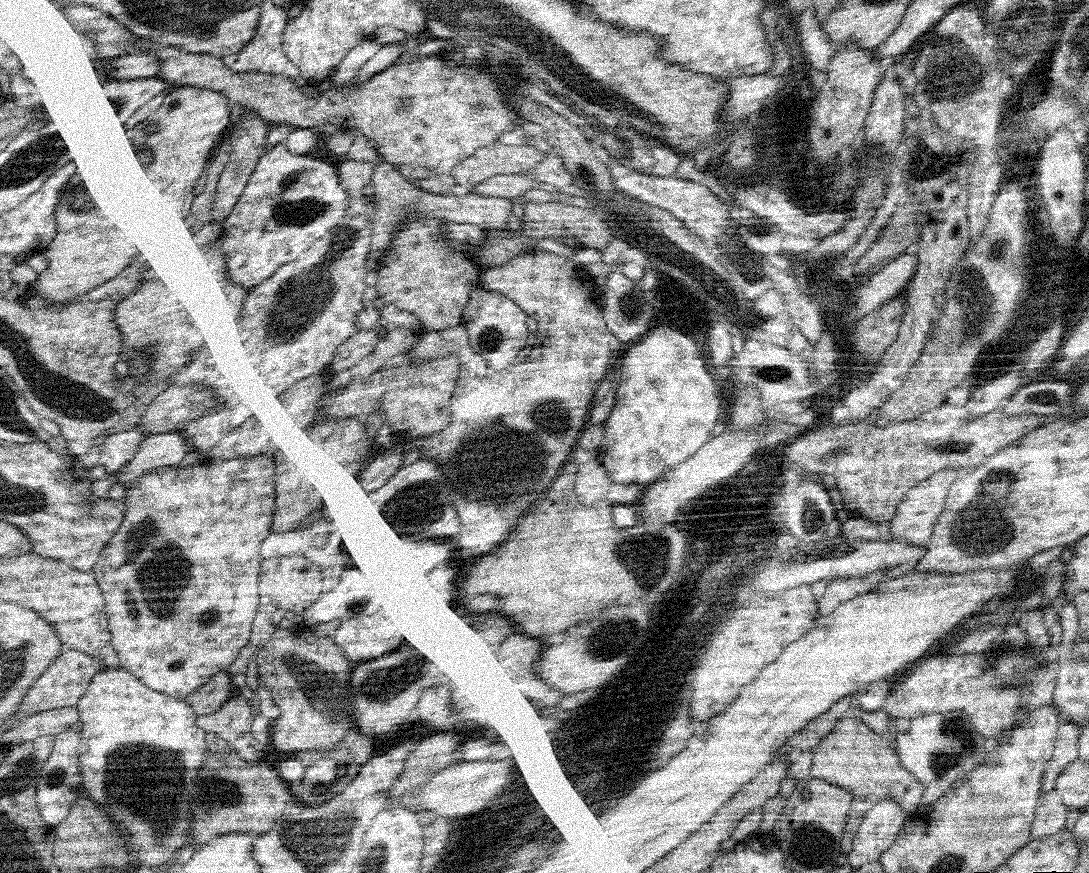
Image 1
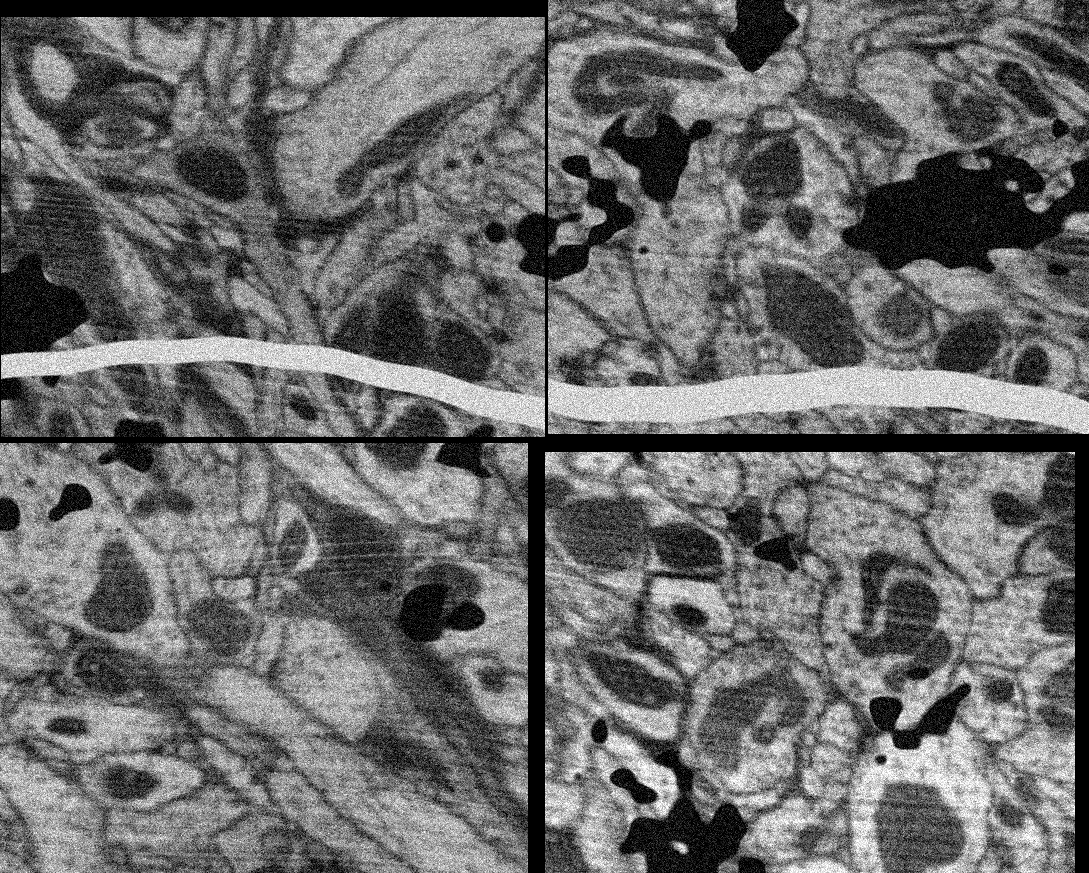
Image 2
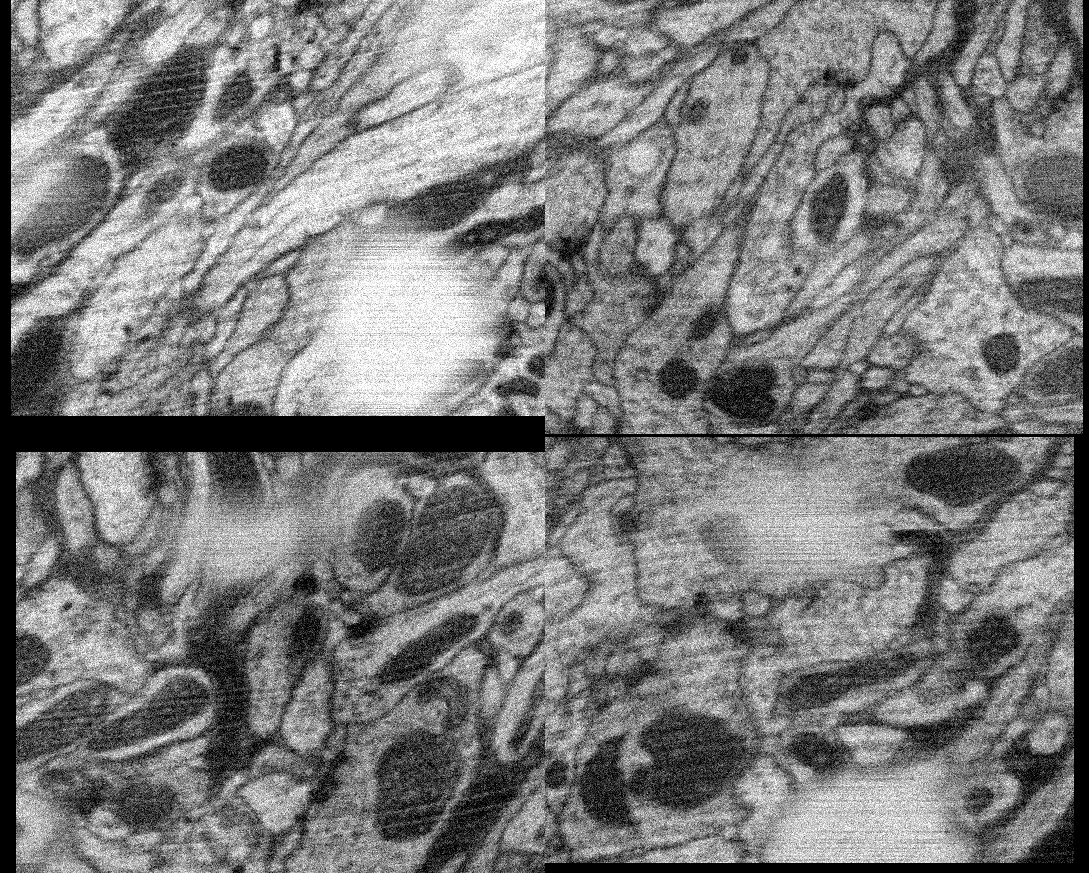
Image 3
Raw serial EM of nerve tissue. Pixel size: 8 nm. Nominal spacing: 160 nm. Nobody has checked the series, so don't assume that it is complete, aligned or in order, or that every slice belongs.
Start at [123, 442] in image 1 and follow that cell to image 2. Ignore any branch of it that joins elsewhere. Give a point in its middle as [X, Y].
[814, 326]

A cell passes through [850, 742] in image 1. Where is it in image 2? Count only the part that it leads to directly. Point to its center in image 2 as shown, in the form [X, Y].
[184, 829]

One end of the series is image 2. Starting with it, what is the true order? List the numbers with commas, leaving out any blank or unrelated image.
2, 1, 3

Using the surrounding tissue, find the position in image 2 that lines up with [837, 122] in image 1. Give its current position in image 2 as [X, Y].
[242, 141]

